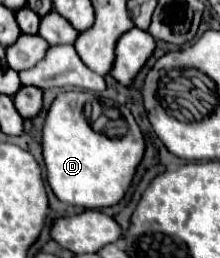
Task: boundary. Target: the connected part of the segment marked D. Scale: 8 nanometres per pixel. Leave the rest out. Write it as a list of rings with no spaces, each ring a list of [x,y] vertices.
[[[61,91],[47,111],[41,129],[47,183],[63,203],[83,209],[111,207],[123,199],[135,167],[143,157],[145,141],[133,115],[123,115],[123,135],[115,135],[115,139],[91,131],[87,119],[83,119],[83,103],[91,103],[91,95],[85,91]]]

